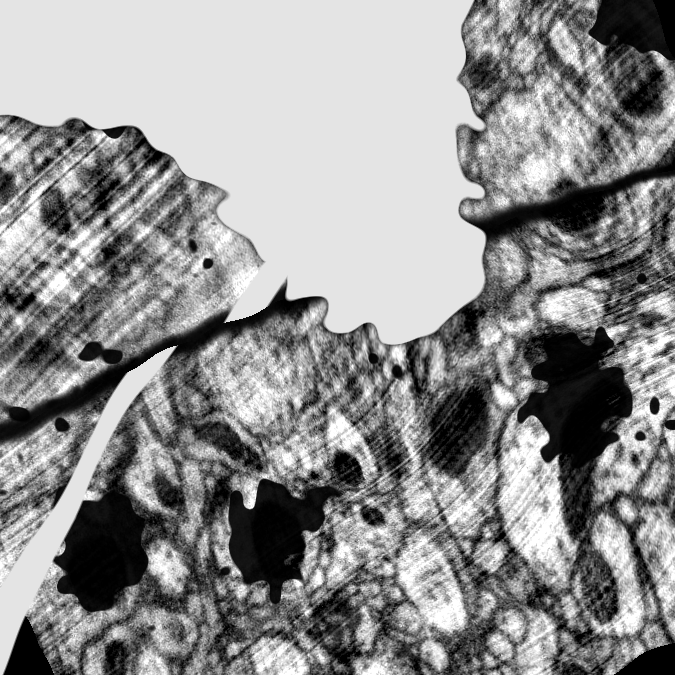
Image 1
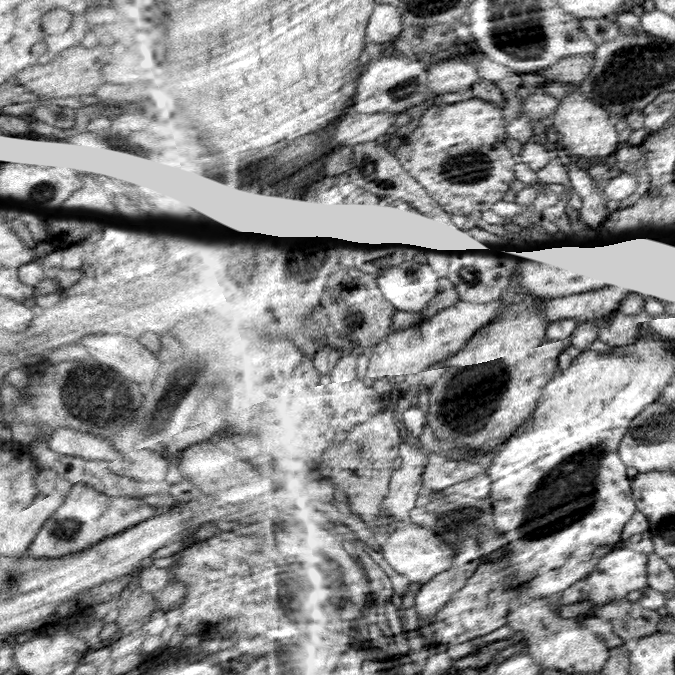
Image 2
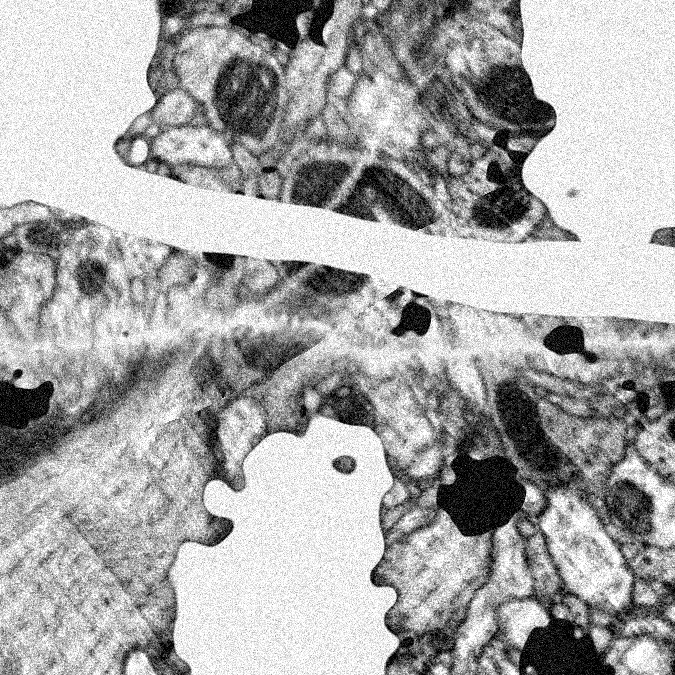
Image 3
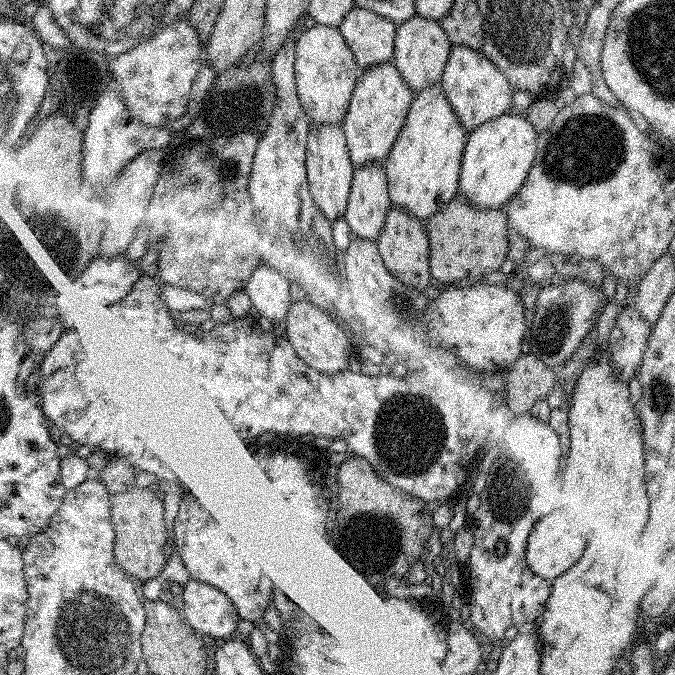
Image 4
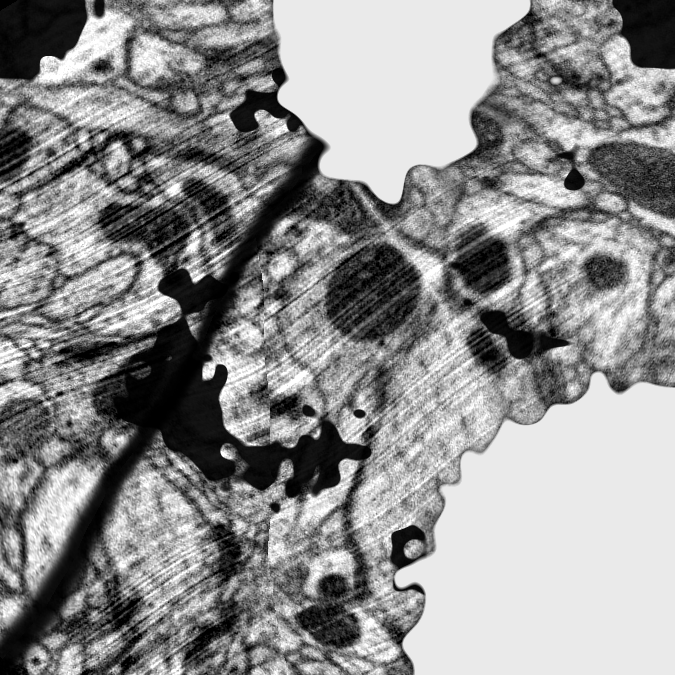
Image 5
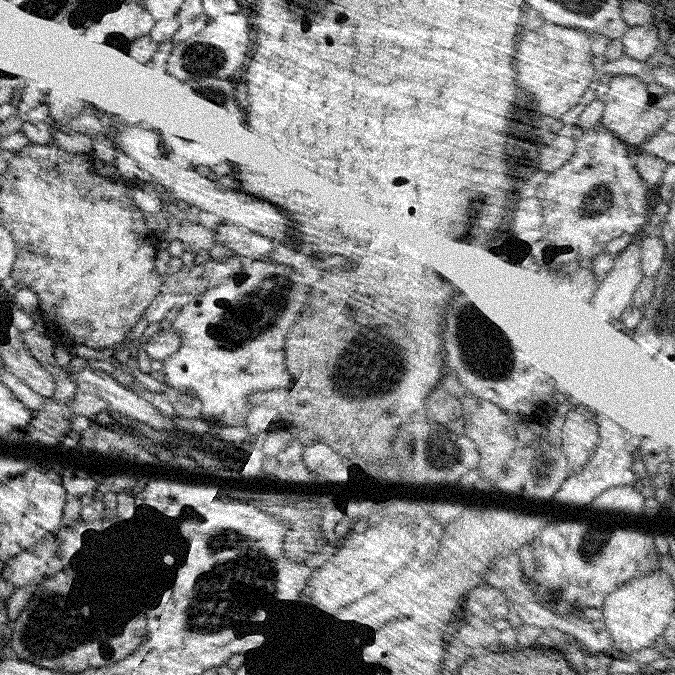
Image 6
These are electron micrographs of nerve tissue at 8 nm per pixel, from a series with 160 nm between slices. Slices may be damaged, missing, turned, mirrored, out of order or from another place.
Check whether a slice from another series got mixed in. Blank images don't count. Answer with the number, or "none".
4

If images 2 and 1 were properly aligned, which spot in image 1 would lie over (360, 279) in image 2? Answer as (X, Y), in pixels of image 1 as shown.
(328, 405)

